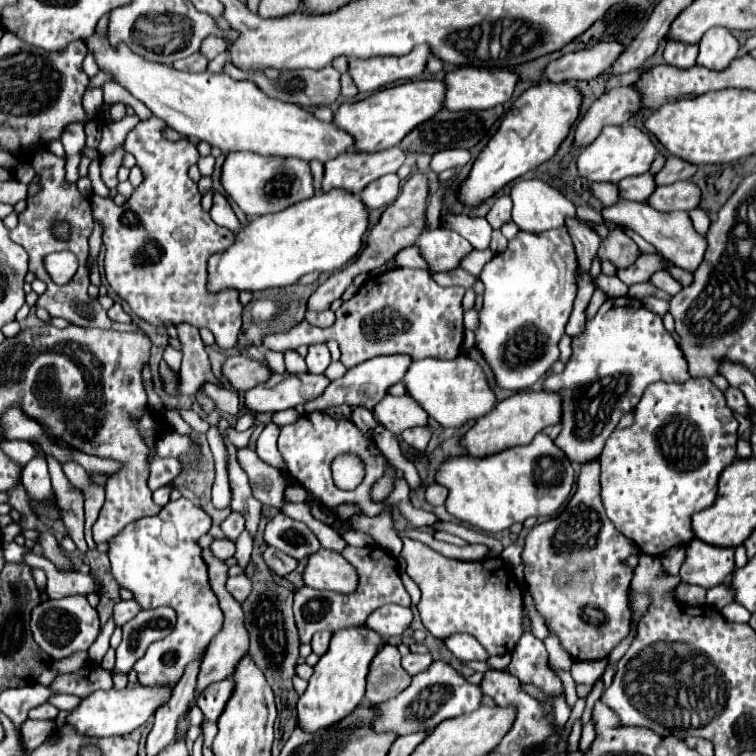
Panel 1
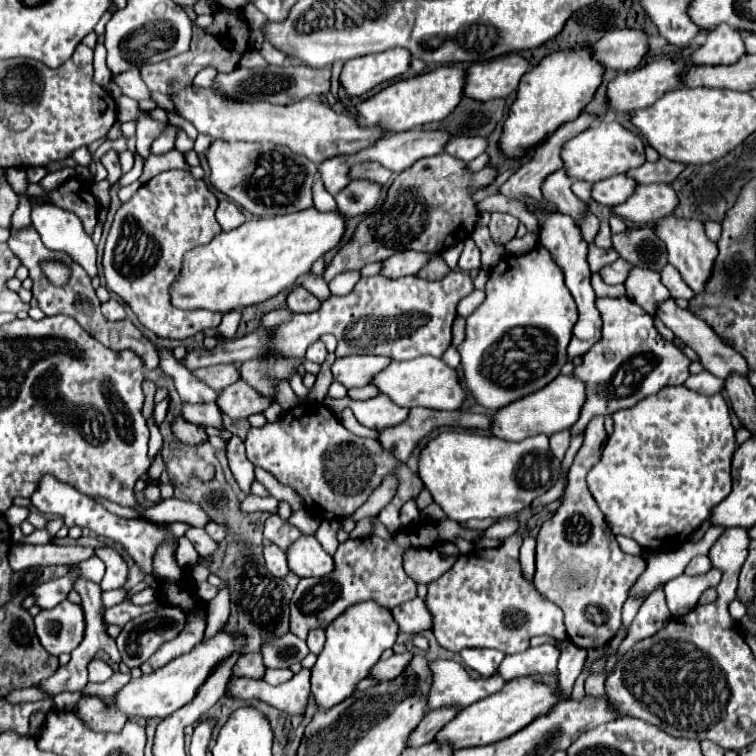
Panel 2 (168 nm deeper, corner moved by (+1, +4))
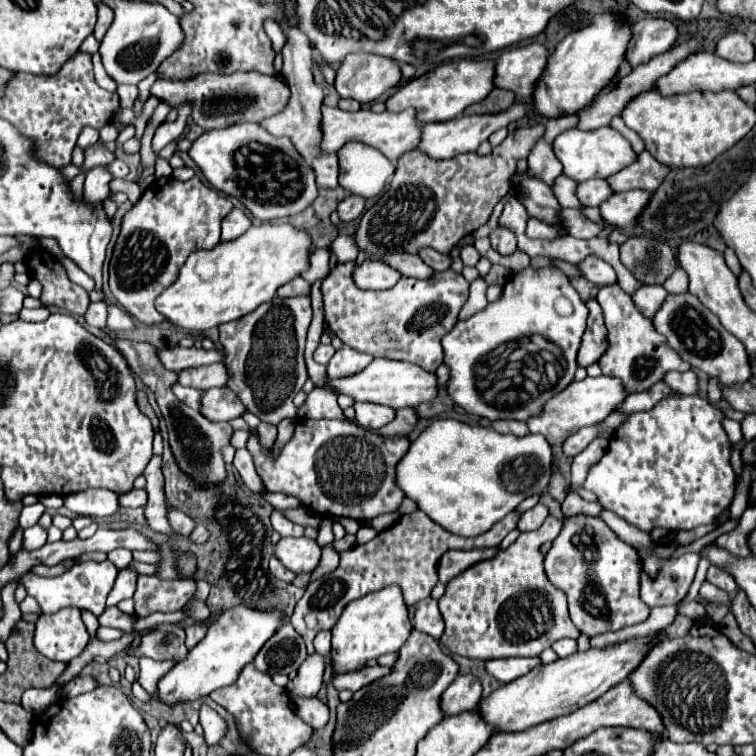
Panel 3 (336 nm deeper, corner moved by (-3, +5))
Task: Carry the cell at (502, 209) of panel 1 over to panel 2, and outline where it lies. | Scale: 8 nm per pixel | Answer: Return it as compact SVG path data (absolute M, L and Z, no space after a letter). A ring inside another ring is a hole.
M492 212L492 220L490 220L490 234L492 240L498 244L506 244L514 238L516 228L518 228L518 218L510 216L510 214L502 214L502 212Z

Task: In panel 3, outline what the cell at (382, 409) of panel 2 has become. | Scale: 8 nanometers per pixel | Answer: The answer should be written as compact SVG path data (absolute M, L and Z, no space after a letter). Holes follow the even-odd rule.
M354 403L356 421L366 429L380 429L394 419L394 409L374 403Z

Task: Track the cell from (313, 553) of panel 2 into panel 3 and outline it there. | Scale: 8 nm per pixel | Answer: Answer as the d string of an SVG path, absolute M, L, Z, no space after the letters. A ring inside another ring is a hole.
M284 537L276 543L274 555L294 573L312 573L320 561L320 545L306 537Z

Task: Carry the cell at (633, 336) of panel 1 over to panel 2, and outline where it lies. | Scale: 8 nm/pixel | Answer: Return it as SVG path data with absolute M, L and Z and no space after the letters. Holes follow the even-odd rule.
M628 296L598 298L596 308L602 316L602 338L586 354L582 354L580 366L574 368L574 376L586 382L586 406L582 406L578 422L570 428L572 438L584 434L590 418L612 416L618 408L630 408L664 386L684 384L690 376L690 360L674 346L674 342L666 342L660 336L650 314L634 300Z

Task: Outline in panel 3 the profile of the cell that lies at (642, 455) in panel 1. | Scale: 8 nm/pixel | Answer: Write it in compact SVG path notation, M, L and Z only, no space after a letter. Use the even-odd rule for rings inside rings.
M670 395L652 411L632 413L610 439L606 455L590 467L584 489L594 491L604 509L614 511L646 533L654 527L690 531L698 525L714 523L730 507L736 479L730 465L730 439L722 429L722 419L720 409L696 395Z

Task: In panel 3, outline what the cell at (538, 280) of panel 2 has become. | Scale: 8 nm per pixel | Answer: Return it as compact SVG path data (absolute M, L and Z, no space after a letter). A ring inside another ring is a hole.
M532 267L524 269L520 275L512 275L504 285L504 293L498 301L488 303L484 311L474 313L466 321L458 321L450 333L442 339L444 349L444 363L450 369L448 379L448 395L450 399L466 409L472 415L486 417L490 421L498 419L518 419L528 421L530 417L542 413L546 401L566 389L578 367L576 353L580 347L580 339L586 329L588 307L580 299L578 291L570 285L568 277L560 269L540 269L534 271ZM540 335L546 341L556 343L562 349L564 357L564 371L562 377L556 381L556 391L540 391L538 383L532 383L516 373L516 383L510 381L508 391L486 391L486 375L490 385L490 353L510 341L520 341L522 337Z

